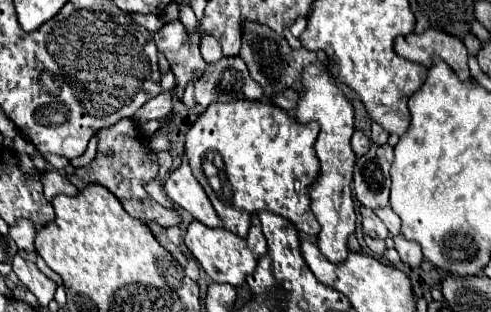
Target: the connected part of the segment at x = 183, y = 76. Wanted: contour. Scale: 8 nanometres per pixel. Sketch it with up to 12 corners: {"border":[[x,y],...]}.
{"border":[[171,21],[155,43],[175,75],[175,97],[207,67],[197,31]]}

